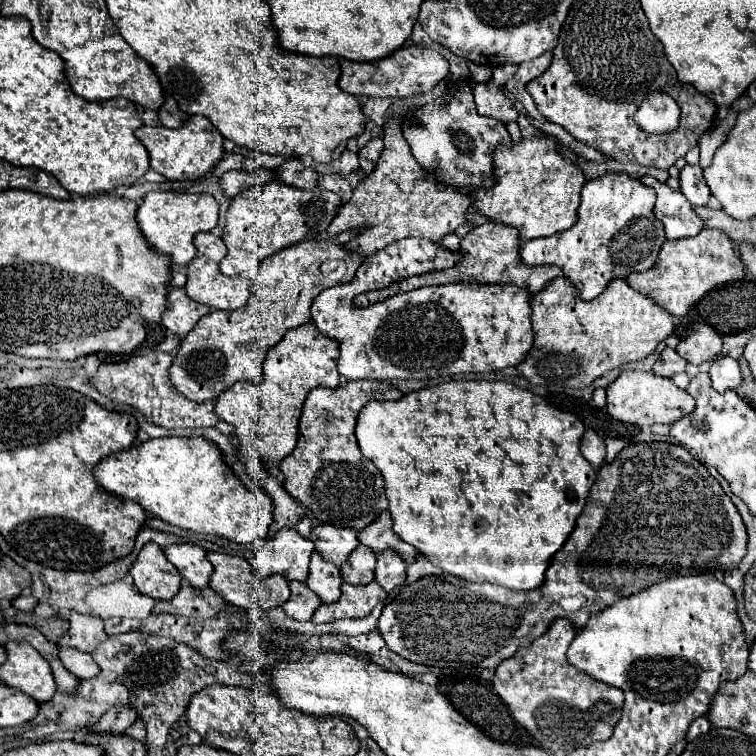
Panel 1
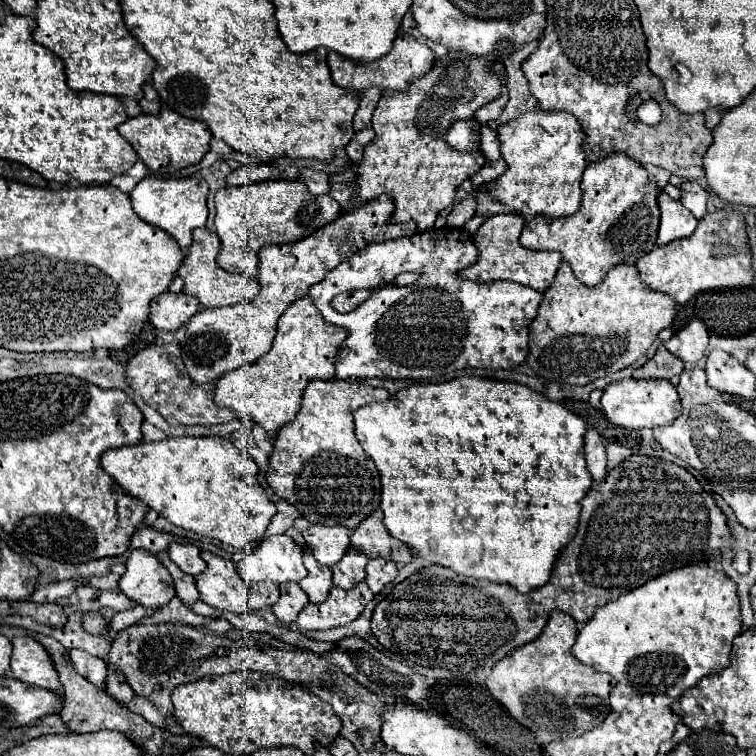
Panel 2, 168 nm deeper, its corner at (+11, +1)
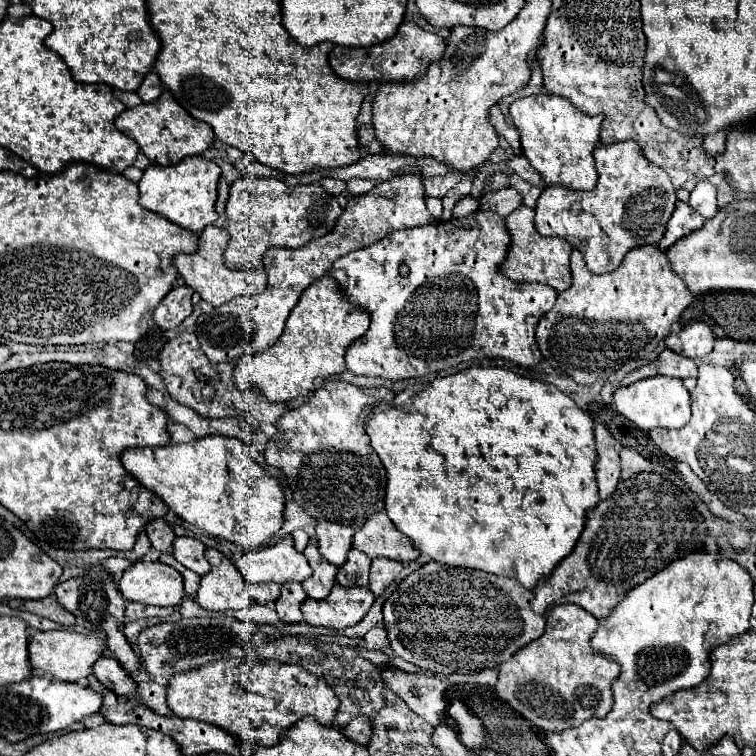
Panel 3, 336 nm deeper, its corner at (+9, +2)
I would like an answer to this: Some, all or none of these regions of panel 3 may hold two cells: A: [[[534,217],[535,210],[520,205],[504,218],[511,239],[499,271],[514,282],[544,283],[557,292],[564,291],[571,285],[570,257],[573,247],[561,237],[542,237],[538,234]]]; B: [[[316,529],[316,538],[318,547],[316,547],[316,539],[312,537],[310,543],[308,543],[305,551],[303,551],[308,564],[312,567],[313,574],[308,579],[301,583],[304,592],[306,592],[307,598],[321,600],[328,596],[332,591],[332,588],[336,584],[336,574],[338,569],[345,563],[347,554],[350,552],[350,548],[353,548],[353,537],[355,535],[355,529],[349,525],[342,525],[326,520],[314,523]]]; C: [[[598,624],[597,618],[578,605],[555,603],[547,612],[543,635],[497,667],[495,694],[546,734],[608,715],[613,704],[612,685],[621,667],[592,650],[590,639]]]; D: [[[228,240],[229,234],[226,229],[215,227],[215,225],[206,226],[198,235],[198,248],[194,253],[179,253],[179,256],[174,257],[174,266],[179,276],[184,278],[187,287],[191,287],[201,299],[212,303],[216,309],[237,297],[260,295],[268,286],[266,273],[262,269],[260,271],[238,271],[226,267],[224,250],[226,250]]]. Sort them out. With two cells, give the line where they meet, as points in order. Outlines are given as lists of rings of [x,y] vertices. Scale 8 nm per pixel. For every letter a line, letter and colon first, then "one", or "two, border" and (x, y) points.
A: one
B: two, border (318, 547), (317, 550), (329, 562), (338, 567)
C: one
D: one

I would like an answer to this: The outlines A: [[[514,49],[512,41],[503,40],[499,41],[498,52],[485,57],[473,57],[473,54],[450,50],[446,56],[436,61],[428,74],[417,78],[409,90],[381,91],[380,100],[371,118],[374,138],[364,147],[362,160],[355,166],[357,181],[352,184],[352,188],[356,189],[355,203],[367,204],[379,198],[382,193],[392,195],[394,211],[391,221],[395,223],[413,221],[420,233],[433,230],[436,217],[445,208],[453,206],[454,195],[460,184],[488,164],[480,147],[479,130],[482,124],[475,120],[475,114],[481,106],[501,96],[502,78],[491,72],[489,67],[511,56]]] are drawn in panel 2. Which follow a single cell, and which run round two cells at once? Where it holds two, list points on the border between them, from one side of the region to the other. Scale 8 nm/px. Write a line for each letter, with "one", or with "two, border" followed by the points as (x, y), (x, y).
A: two, border (474, 117), (458, 119), (443, 134), (443, 139), (450, 146), (458, 150), (480, 151)

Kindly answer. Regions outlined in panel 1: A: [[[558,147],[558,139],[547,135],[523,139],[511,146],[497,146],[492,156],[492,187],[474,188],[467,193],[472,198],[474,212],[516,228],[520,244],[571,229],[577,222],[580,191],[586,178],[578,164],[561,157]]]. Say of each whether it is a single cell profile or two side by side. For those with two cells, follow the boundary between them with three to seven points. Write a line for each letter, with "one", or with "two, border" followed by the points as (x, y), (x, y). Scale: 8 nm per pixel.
A: one

